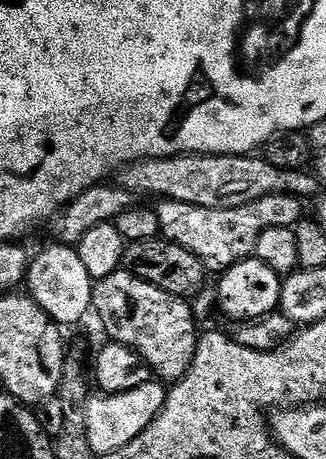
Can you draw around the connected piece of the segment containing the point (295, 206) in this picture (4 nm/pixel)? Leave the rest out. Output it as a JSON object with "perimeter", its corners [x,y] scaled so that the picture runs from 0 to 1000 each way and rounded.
{"perimeter":[[[840,420],[718,455],[632,455],[521,434],[494,434],[488,442],[475,447],[475,458],[491,514],[583,545],[583,553],[607,553],[629,586],[653,597],[687,593],[733,566],[764,564],[782,551],[804,501],[822,501],[828,492],[896,497],[926,477],[923,429],[877,420]]]}

